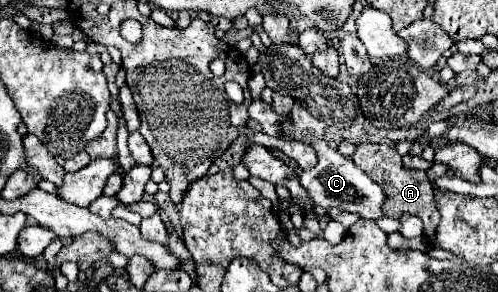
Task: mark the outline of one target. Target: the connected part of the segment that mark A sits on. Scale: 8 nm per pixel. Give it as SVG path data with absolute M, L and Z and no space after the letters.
M357 144L355 152L353 152L353 162L365 172L369 174L369 178L373 178L383 190L385 190L385 216L399 220L403 214L413 214L419 216L423 220L423 236L433 242L433 234L435 228L441 220L439 210L435 208L435 200L433 200L433 186L427 180L427 174L423 170L409 170L403 166L401 156L397 154L395 148L387 146L387 144Z

